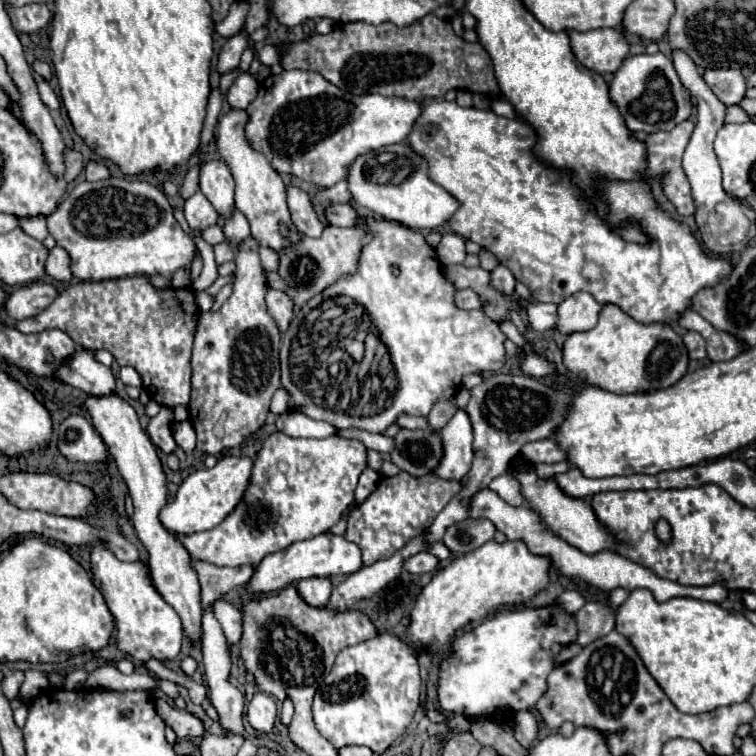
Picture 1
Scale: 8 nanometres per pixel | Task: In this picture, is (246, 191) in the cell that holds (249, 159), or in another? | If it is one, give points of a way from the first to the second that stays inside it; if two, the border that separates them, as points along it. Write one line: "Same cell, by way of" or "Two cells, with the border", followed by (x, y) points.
Same cell, by way of (246, 185)

